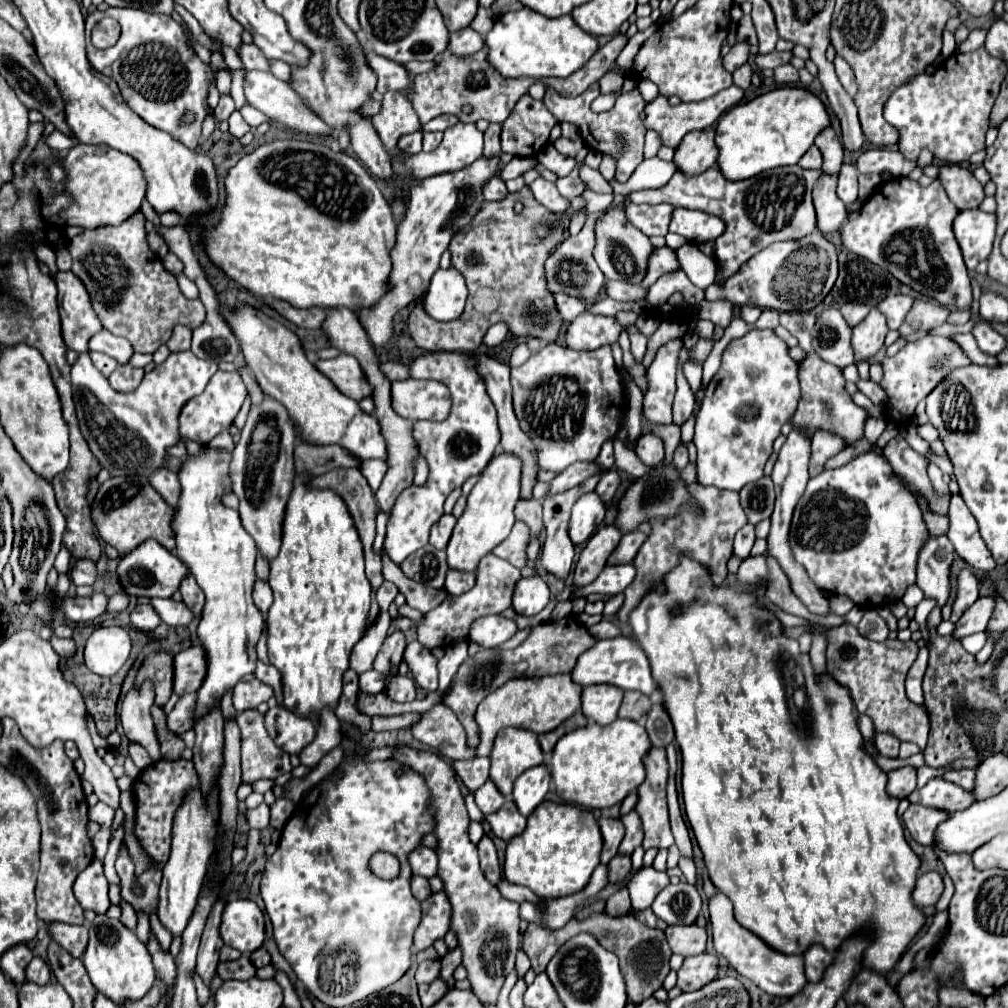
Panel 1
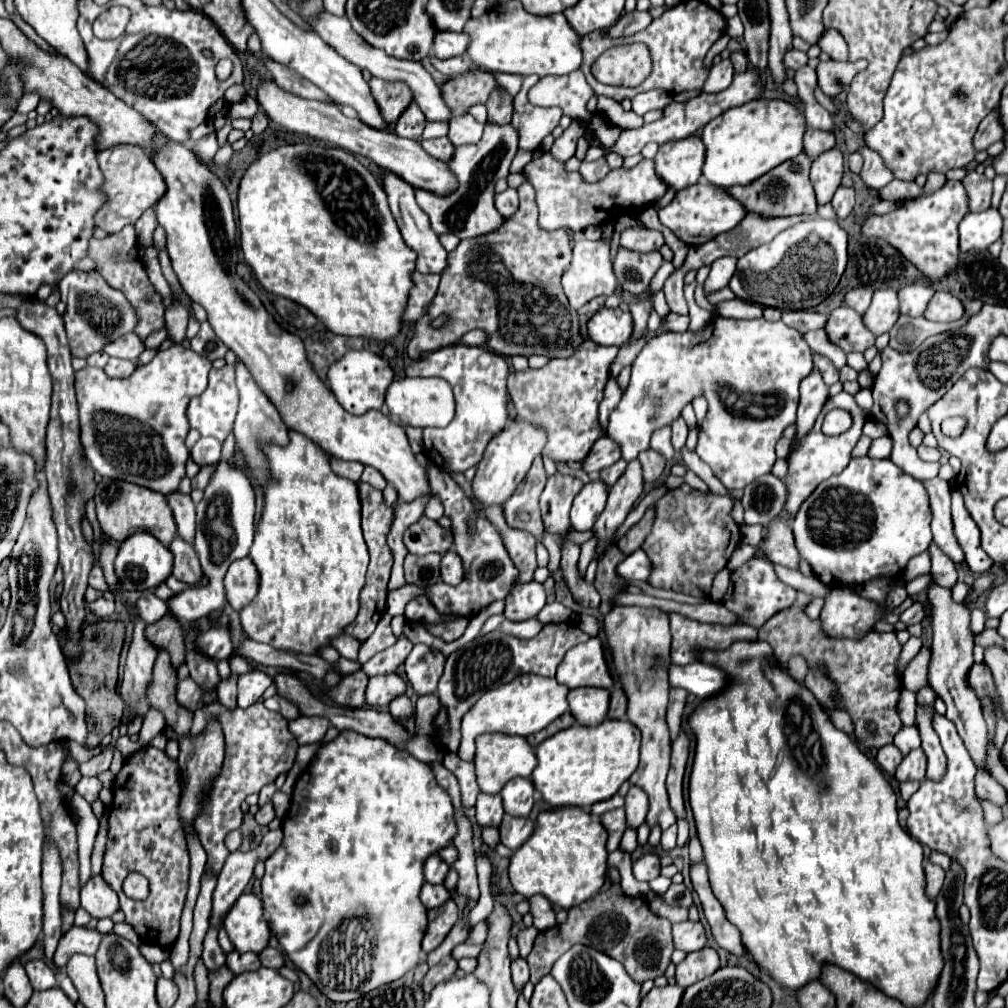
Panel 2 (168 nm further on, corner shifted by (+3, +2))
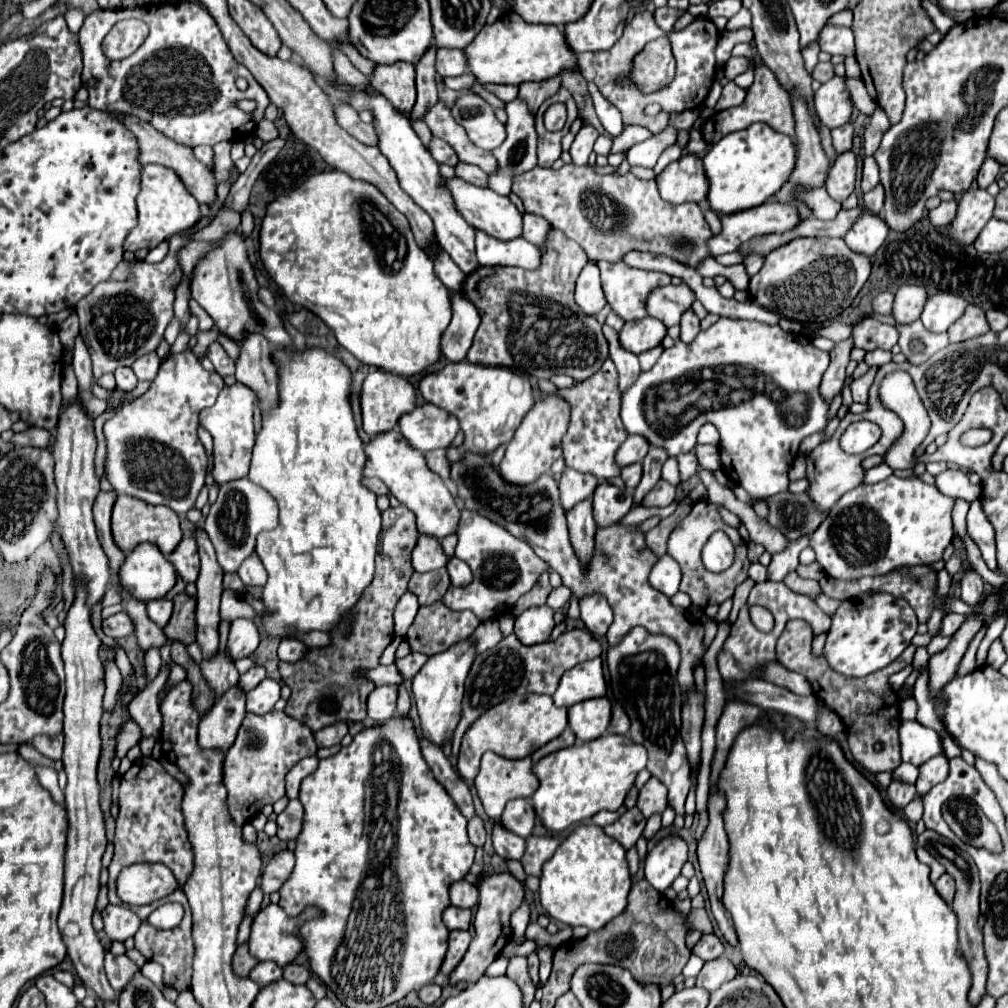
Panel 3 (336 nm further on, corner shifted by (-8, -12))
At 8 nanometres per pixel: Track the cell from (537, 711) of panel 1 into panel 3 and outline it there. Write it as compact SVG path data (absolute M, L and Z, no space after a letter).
M530 694L514 700L504 700L488 712L484 712L464 734L460 754L458 754L458 772L464 780L474 780L480 768L480 758L486 750L496 752L508 760L520 760L536 752L540 746L558 738L568 726L566 708L554 706L550 696Z

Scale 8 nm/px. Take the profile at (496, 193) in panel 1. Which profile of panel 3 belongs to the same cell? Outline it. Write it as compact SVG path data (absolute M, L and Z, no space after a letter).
M524 214L524 238L526 240L530 240L532 244L538 244L540 248L544 248L548 230L550 230L550 224L542 216Z

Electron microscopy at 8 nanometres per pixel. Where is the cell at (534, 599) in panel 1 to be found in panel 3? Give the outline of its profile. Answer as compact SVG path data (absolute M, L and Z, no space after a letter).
M534 606L524 610L514 624L514 634L516 638L526 644L534 646L538 642L546 642L552 628L554 628L554 618L552 618L552 608L550 606Z

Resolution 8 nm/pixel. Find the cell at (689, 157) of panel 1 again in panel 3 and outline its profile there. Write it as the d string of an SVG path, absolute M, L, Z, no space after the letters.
M694 154L682 156L656 176L662 200L672 204L706 200L708 180L702 172L702 160Z

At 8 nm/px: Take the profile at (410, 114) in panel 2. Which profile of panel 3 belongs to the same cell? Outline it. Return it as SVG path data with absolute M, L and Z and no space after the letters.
M432 42L432 46L426 50L426 56L422 56L422 60L418 60L416 64L416 88L418 88L418 98L416 104L412 108L412 118L420 120L428 108L432 108L438 102L438 94L436 94L436 70L434 70L434 54L436 54L436 44Z

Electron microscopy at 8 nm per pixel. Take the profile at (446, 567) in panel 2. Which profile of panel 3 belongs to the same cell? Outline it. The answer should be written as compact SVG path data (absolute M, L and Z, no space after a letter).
M452 556L452 558L448 560L446 570L448 570L450 580L452 580L454 586L466 586L466 584L470 584L470 580L472 580L472 572L470 572L468 564L462 562L462 560L456 558L456 556Z

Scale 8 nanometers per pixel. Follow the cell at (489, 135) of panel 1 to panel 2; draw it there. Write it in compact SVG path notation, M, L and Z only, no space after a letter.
M495 90L491 94L491 98L487 100L487 120L495 122L497 126L505 126L511 122L511 114L513 114L513 98L503 90Z

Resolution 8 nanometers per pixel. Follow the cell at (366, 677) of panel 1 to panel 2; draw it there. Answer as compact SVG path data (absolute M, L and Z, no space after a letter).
M401 636L391 648L379 652L375 658L371 658L369 662L365 662L361 666L361 670L367 674L367 676L379 676L379 674L391 674L397 670L397 666L407 658L407 654L411 652L413 644Z

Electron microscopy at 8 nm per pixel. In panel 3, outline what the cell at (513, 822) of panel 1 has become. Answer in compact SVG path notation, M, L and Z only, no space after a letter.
M528 836L526 838L528 848L522 858L522 866L526 874L530 876L540 876L542 874L542 864L556 852L560 838L554 836Z

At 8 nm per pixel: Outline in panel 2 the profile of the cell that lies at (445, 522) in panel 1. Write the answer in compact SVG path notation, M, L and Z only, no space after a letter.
M423 516L419 522L415 522L403 536L403 542L411 554L445 554L453 546L453 530L443 528L437 520L431 520Z

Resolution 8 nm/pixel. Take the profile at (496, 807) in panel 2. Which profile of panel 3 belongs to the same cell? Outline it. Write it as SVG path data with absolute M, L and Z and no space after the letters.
M502 824L494 826L492 844L494 844L496 854L504 860L520 860L524 856L524 850L526 850L526 840L510 834Z

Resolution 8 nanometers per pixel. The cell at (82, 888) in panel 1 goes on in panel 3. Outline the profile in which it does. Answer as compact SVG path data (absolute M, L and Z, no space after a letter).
M108 904L102 912L104 918L104 932L112 942L124 942L126 938L134 936L140 928L140 918L128 906L114 906Z

